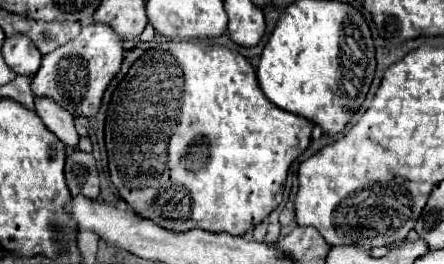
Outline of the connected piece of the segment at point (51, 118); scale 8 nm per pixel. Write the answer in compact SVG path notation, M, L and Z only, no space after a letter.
M36 97L36 115L44 121L44 125L64 143L70 147L78 145L80 135L74 129L74 117L70 117L70 113L66 113L64 109L58 109L58 105L54 105L54 101L50 99L42 99Z

